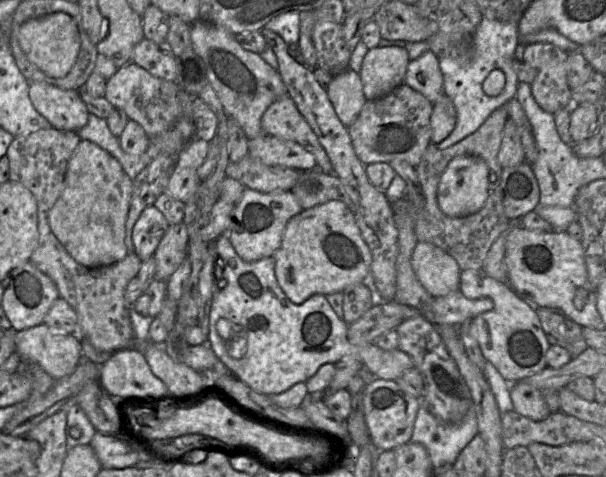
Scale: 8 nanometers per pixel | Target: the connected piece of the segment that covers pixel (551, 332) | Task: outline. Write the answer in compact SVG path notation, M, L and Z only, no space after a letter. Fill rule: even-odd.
M537 307L535 311L550 345L565 348L572 359L587 348L581 325L553 308Z

